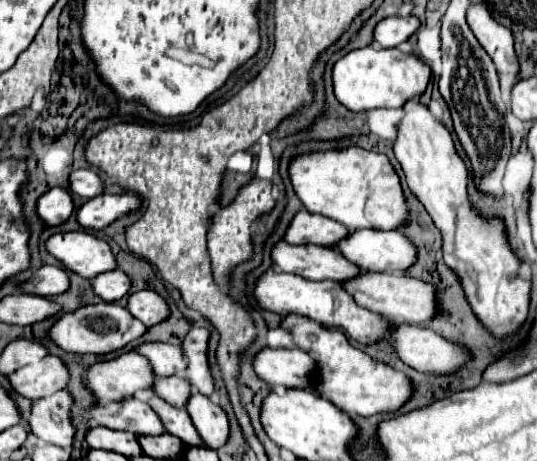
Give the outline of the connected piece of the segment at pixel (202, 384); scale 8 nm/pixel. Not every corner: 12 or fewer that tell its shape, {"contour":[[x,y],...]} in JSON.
{"contour":[[192,328],[182,344],[188,380],[200,394],[214,392],[208,328]]}

